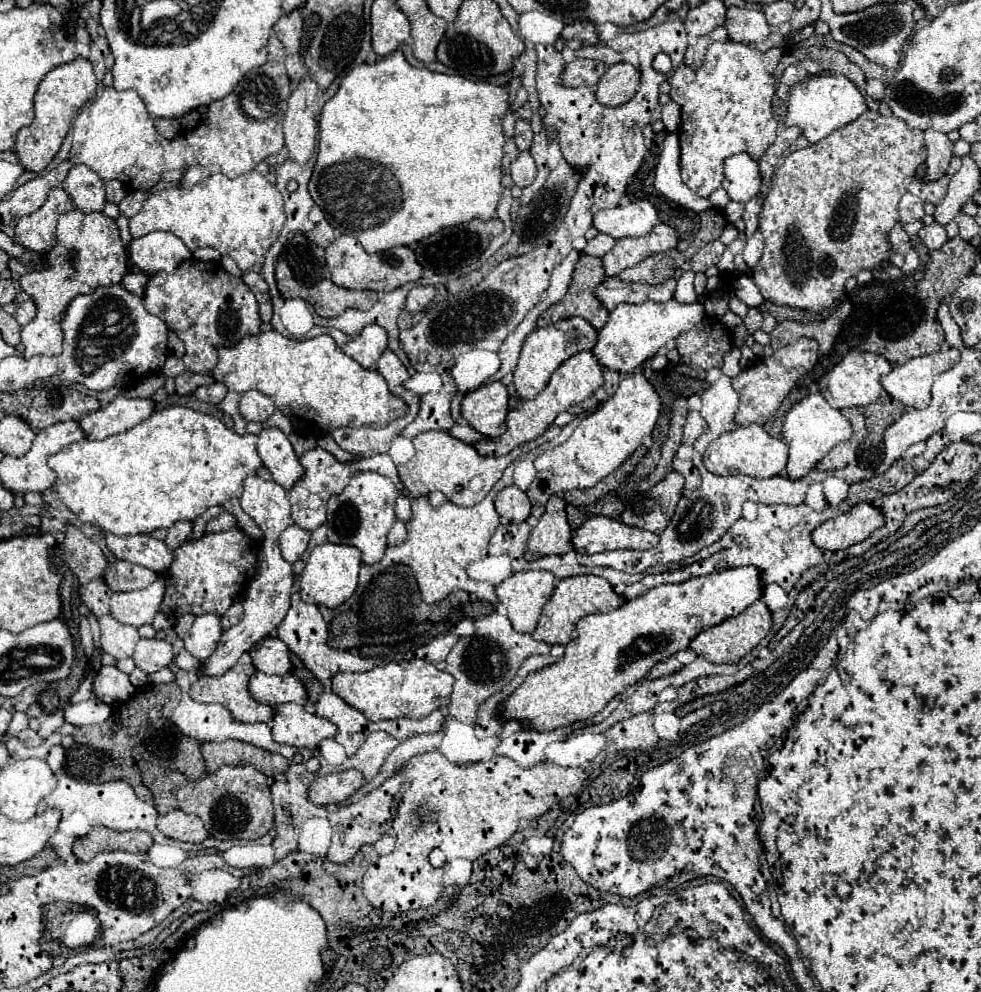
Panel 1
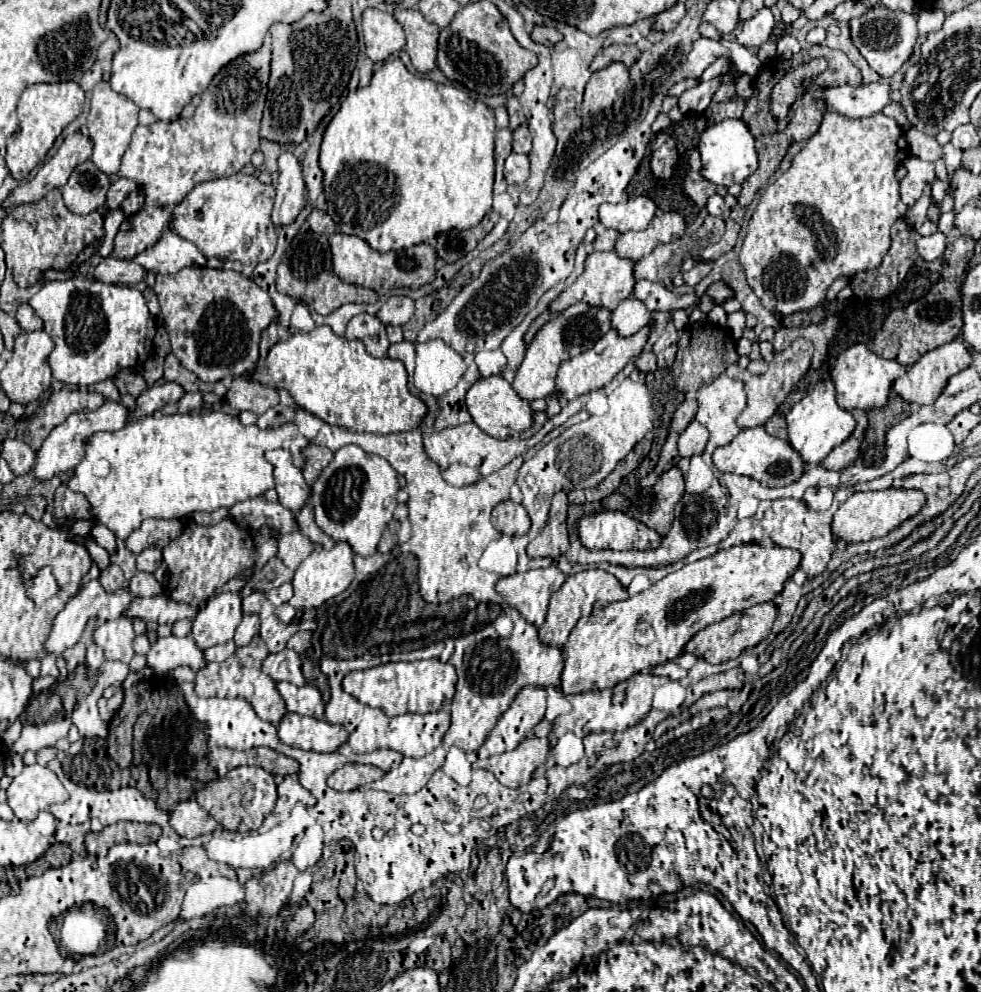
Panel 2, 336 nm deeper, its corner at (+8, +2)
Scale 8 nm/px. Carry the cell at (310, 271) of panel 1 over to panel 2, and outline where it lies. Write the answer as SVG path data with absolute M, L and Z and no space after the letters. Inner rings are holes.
M311 230L299 232L293 238L291 246L287 248L277 268L277 290L281 294L287 294L291 298L305 302L309 308L313 308L319 314L331 314L345 302L363 302L363 304L377 302L377 294L373 290L363 288L363 286L357 288L355 284L347 284L335 276L333 266L331 266L331 248L329 248L327 236L315 234Z

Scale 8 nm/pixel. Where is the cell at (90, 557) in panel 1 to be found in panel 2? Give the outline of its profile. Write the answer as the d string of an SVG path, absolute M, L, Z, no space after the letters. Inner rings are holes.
M111 564L107 570L101 572L99 582L101 582L101 586L107 592L117 592L117 590L121 590L121 588L127 586L127 580L123 576L123 570L119 566L115 566L115 564Z

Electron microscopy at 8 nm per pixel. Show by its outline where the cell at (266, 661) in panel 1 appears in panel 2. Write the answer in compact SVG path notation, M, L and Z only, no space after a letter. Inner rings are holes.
M285 648L277 654L269 654L263 662L263 670L275 682L291 682L297 686L305 686L305 678L301 674L301 658L295 650Z

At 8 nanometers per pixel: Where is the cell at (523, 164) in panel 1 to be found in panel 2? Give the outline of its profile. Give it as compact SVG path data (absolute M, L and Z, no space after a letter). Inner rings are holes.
M511 152L505 160L505 180L507 184L523 184L529 178L529 158L527 154Z

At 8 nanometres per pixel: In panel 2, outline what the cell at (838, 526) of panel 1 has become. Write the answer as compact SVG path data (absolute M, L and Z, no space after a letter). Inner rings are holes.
M887 488L879 492L855 492L833 516L833 534L839 540L845 542L865 542L865 540L875 540L897 526L901 526L905 520L913 518L923 506L925 506L925 492L921 490L905 490L905 488Z

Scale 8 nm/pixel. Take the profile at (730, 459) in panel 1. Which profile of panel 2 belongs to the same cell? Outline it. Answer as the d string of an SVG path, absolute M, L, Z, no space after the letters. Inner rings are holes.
M763 426L743 428L727 446L721 446L713 454L713 464L719 472L749 476L763 486L789 486L797 482L805 472L805 462L801 454L787 442L775 436L769 436Z

